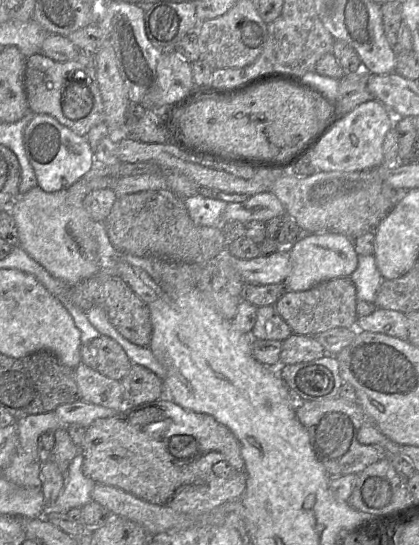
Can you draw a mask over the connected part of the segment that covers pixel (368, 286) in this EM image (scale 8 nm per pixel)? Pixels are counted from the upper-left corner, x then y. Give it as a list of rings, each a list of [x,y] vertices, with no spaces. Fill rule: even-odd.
[[[373,254],[359,255],[358,267],[350,277],[356,285],[359,301],[376,301],[379,287],[385,278],[379,271]]]

